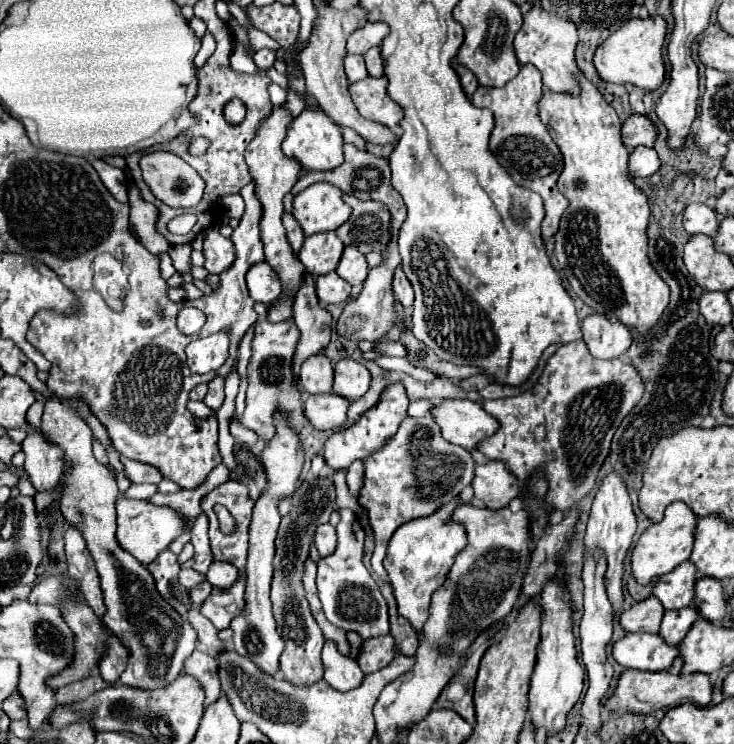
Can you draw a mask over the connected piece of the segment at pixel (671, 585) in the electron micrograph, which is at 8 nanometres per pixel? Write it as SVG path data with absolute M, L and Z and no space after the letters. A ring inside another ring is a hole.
M682 562L676 570L658 578L652 594L662 602L666 610L680 610L692 604L696 584L696 566Z

